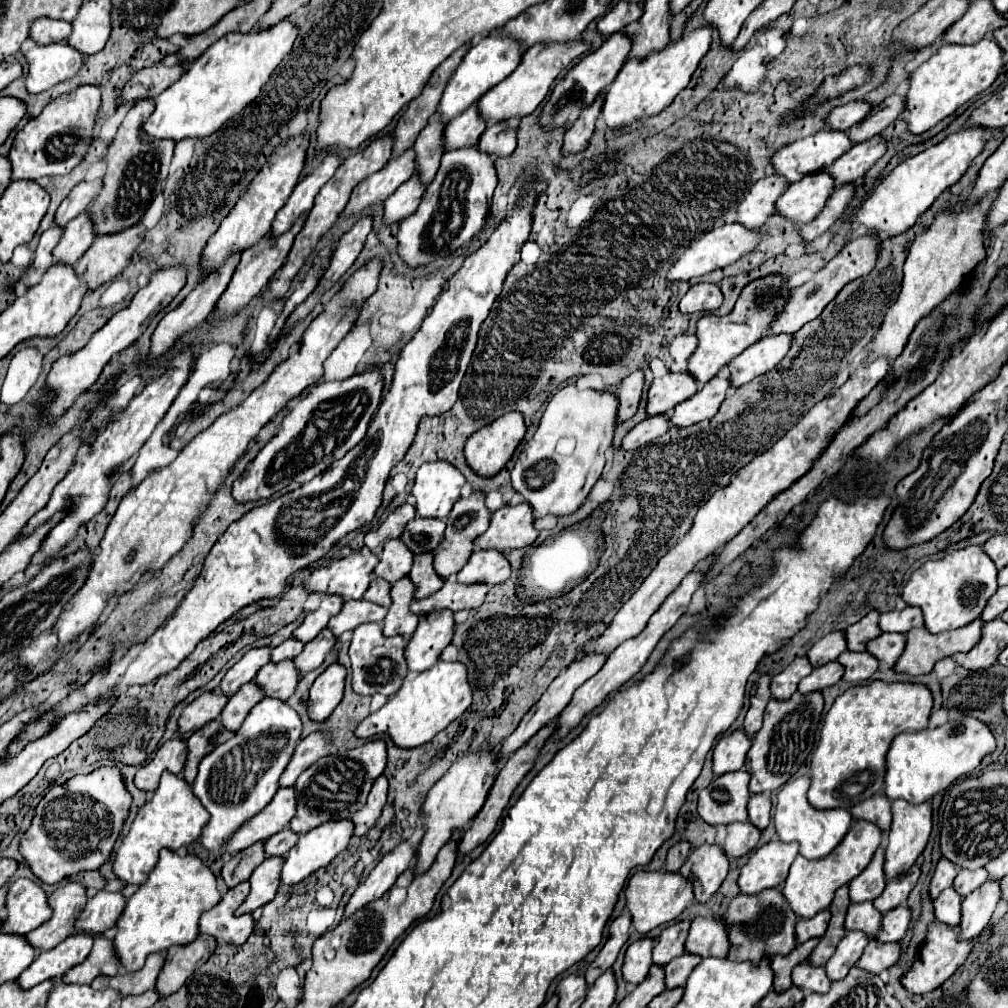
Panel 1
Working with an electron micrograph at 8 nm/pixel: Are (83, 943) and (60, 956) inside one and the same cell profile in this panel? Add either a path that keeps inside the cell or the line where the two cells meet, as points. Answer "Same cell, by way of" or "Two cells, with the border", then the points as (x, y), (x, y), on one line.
Same cell, by way of (69, 953)

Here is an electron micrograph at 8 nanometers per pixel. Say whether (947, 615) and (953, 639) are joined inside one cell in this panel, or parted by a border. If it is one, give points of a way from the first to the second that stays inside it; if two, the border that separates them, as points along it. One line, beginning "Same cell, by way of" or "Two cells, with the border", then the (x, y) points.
Two cells, with the border (925, 626), (931, 633), (939, 634), (948, 630), (961, 629), (962, 626), (970, 625), (970, 622), (981, 617)

